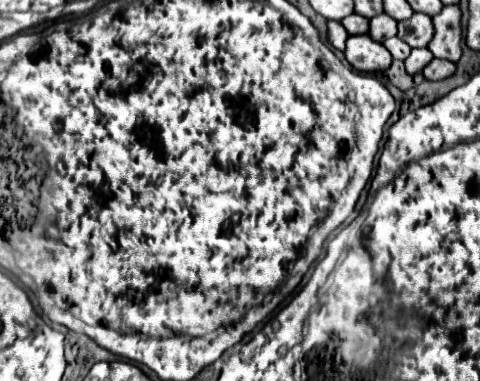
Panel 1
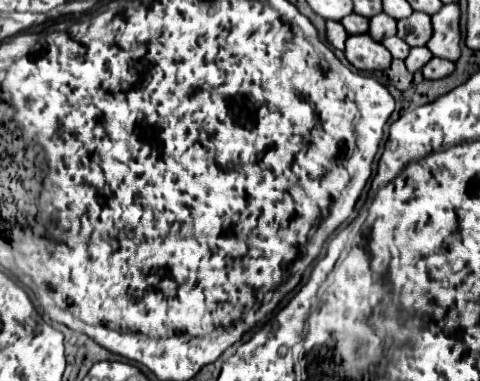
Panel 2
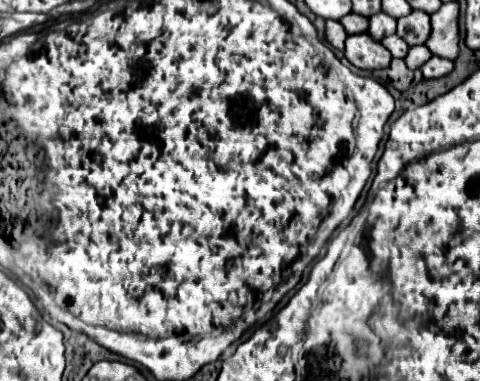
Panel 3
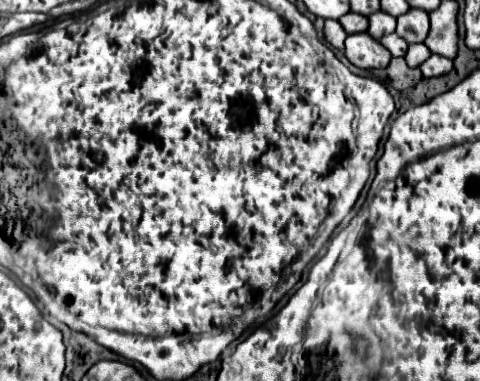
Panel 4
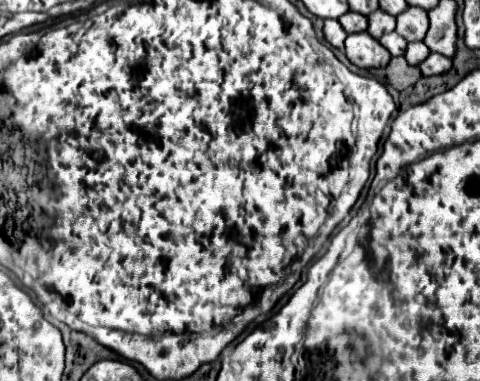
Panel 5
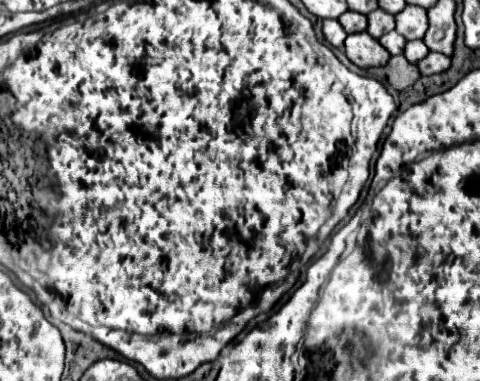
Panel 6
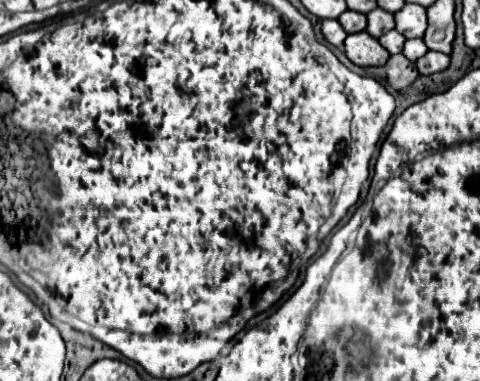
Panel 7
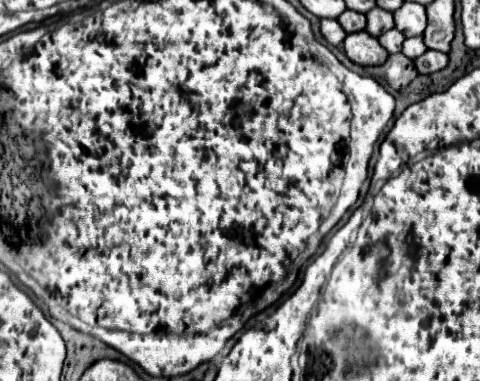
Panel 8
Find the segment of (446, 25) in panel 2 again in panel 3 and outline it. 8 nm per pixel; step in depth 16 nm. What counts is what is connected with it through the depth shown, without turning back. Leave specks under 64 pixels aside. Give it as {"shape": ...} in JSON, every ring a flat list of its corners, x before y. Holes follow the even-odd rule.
{"shape":[[442,2,442,6,430,14,432,32,426,46,432,54,454,60,458,56,458,4]]}

